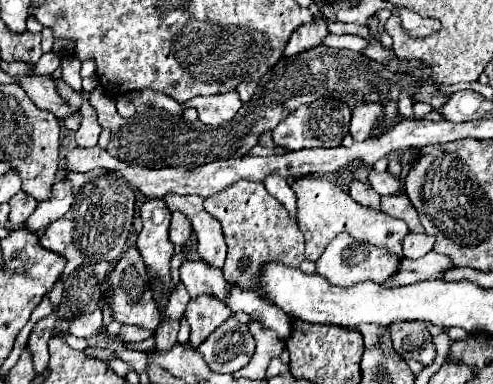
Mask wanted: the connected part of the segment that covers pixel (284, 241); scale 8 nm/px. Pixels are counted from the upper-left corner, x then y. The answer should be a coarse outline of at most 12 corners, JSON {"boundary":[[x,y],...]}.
{"boundary":[[263,184],[205,198],[225,234],[225,278],[303,262],[303,234]]}

